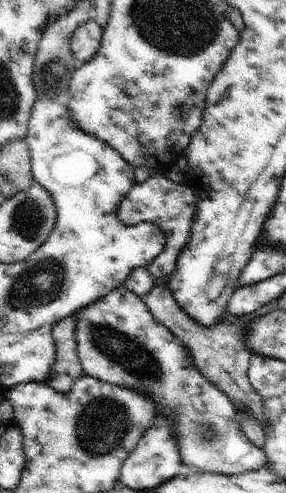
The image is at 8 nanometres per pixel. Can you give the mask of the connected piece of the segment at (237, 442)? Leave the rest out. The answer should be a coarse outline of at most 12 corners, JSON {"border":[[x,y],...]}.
{"border":[[126,286],[74,311],[85,375],[172,417],[182,463],[270,468],[234,403]]}

